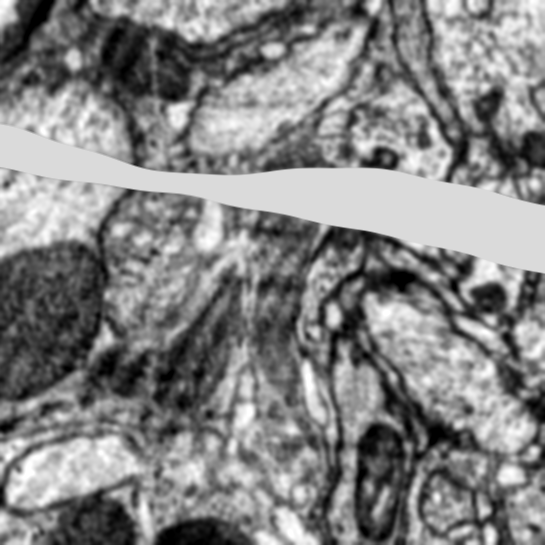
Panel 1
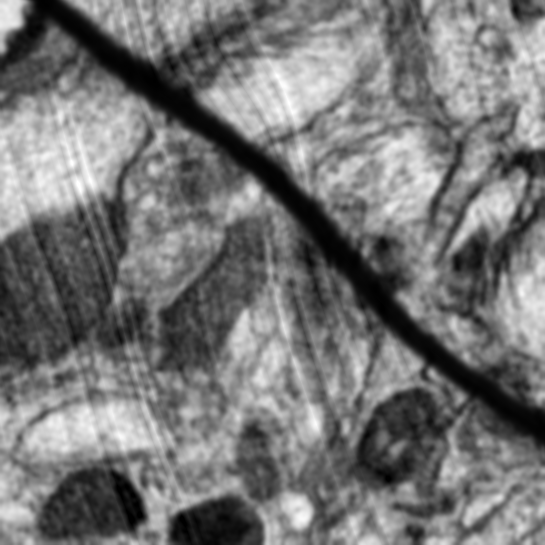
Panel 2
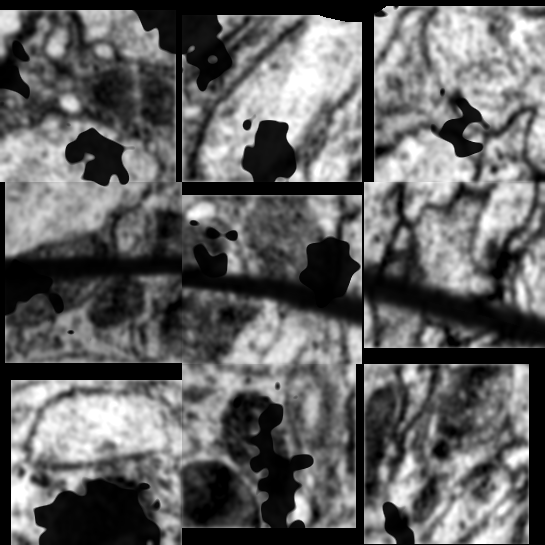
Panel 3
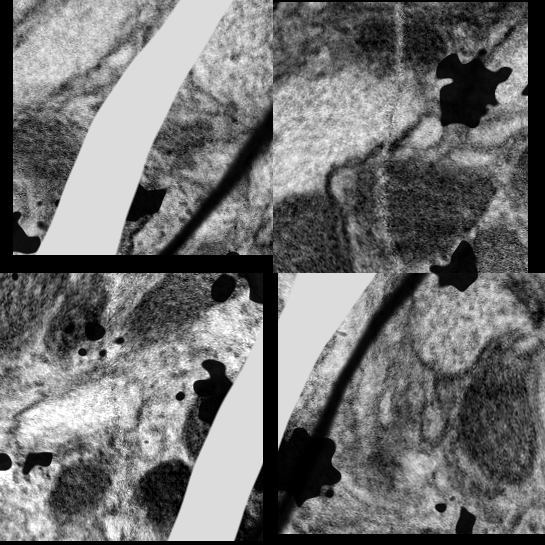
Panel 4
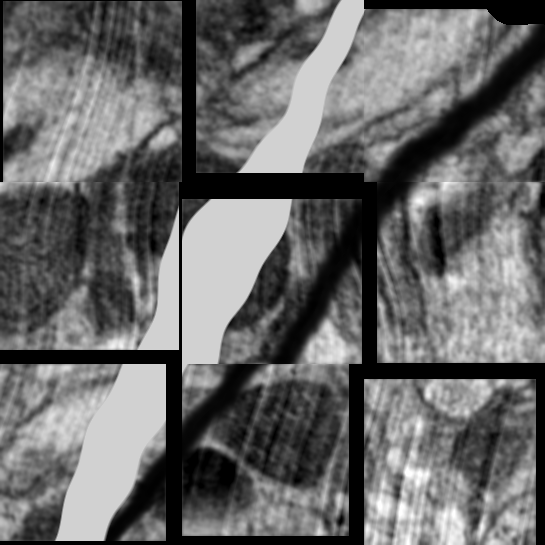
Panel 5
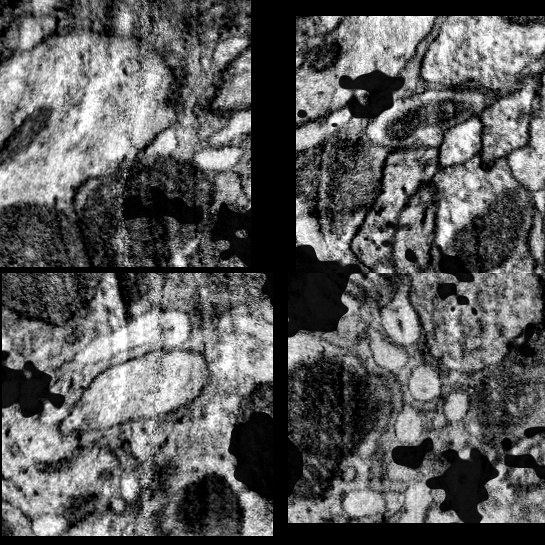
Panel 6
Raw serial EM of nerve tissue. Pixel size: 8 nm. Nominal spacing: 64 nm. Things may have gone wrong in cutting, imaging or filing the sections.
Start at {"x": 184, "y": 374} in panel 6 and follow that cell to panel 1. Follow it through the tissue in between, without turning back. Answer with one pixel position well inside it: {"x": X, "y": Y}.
{"x": 78, "y": 466}

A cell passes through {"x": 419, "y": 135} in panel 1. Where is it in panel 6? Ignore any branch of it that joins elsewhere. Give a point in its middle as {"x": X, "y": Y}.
{"x": 463, "y": 142}

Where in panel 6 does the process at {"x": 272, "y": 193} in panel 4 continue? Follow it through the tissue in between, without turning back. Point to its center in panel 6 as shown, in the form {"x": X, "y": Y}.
{"x": 531, "y": 165}

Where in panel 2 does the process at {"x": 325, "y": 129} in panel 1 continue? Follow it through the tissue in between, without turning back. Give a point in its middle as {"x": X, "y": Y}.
{"x": 300, "y": 159}

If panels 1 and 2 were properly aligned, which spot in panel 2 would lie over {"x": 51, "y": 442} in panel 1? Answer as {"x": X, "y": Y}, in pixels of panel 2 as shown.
{"x": 58, "y": 412}

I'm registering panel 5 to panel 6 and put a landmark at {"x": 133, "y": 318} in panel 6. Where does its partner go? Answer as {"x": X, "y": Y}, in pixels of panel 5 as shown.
{"x": 110, "y": 325}

